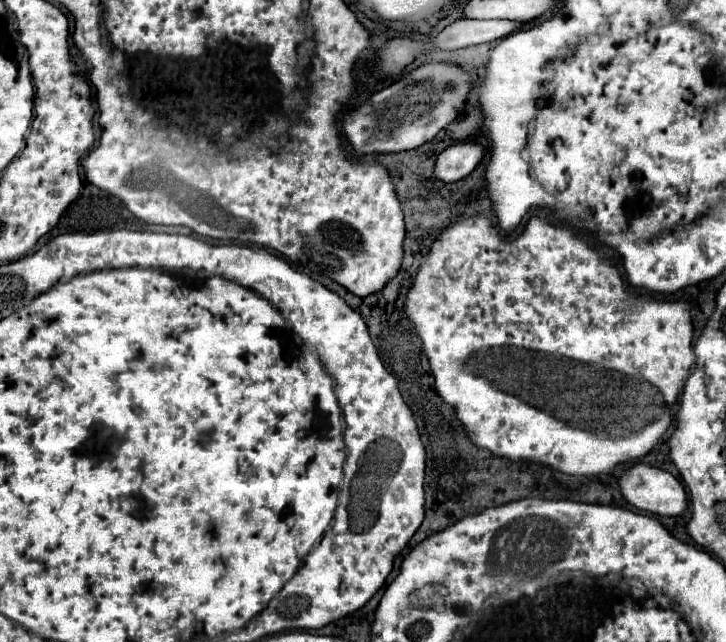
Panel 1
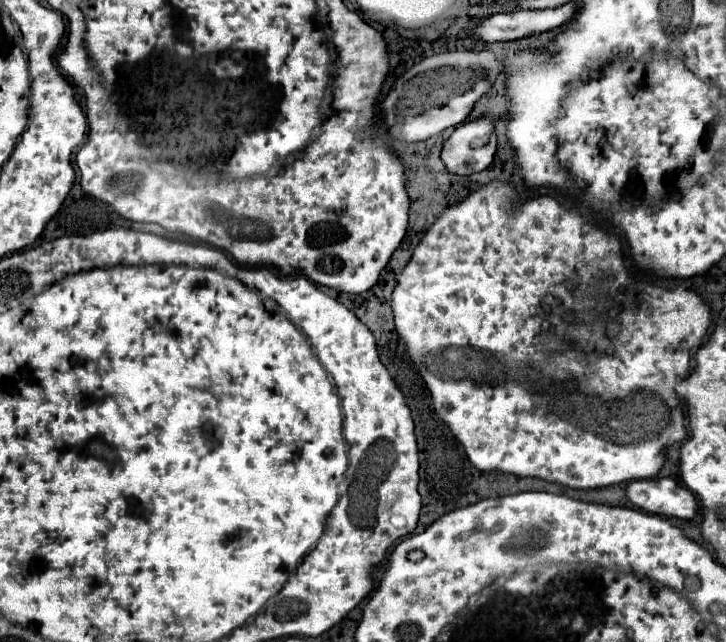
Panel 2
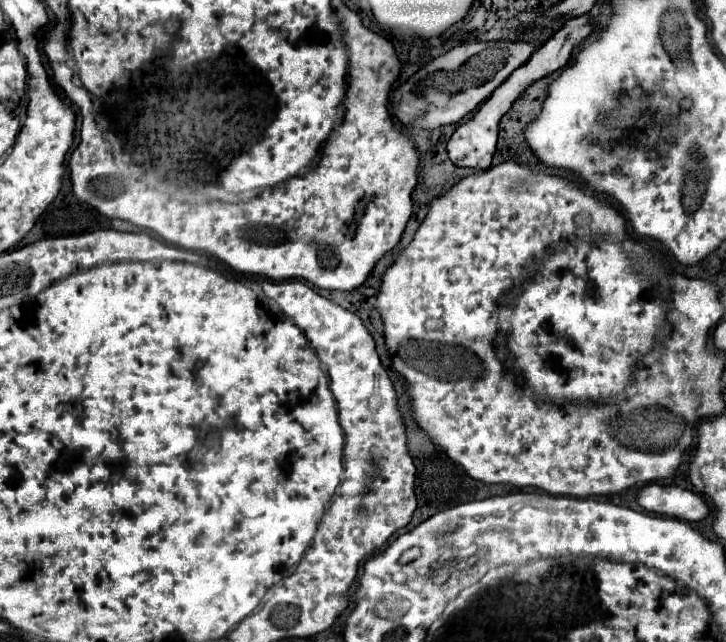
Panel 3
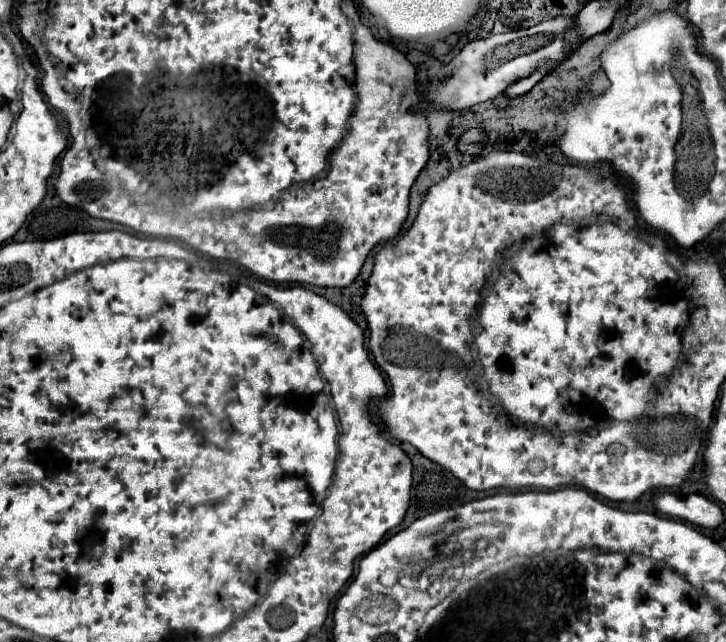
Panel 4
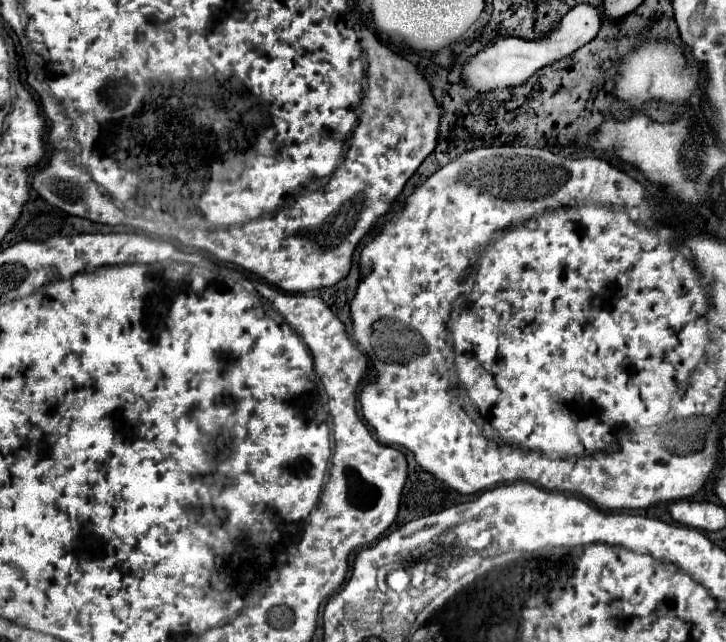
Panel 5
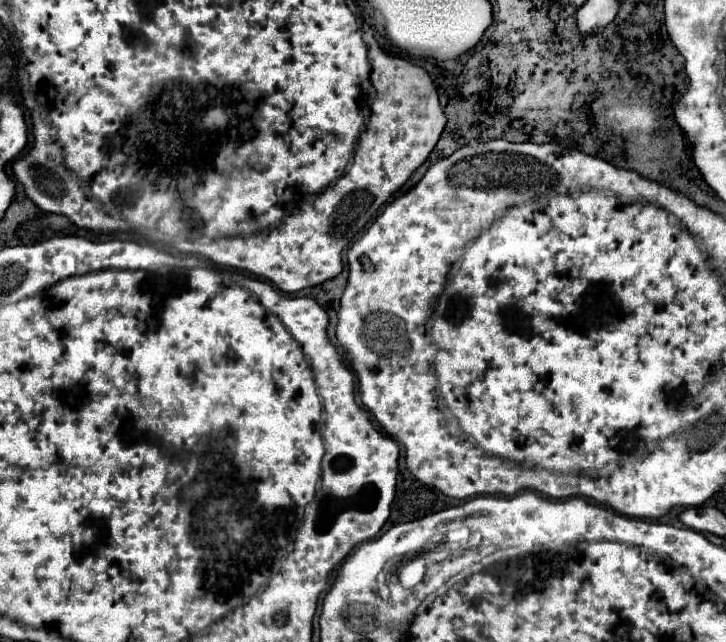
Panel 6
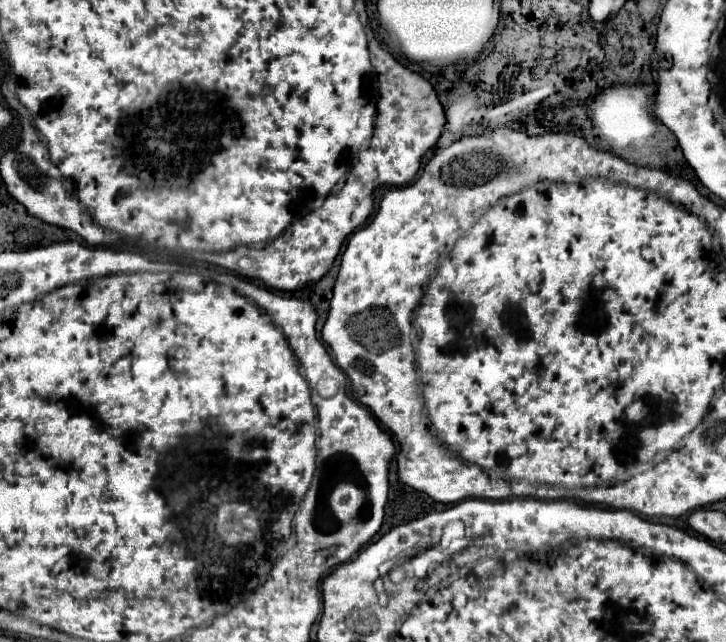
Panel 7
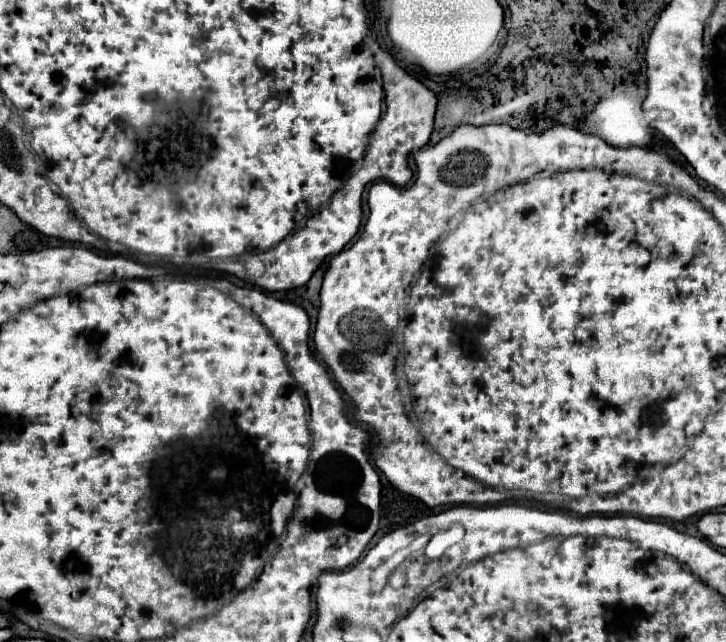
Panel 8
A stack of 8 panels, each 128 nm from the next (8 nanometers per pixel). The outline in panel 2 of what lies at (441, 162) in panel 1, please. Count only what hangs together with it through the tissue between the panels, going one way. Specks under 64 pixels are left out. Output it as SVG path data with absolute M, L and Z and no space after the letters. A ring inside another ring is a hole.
M480 118L454 130L442 148L442 162L450 174L468 176L490 166L496 152L494 120Z

